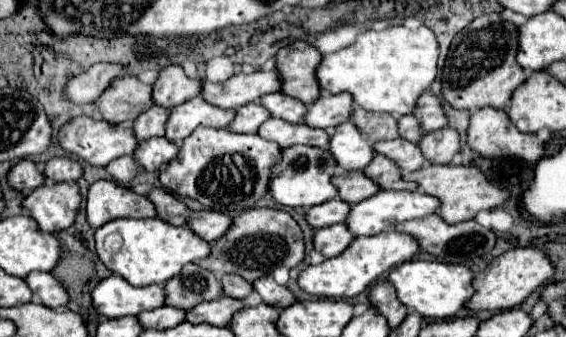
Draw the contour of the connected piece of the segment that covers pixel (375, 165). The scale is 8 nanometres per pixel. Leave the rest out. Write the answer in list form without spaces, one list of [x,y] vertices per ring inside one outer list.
[[[376,155],[376,159],[372,159],[372,163],[364,169],[364,173],[368,173],[368,177],[374,183],[378,183],[382,189],[404,189],[404,191],[418,189],[416,183],[402,179],[402,173],[396,161],[388,159],[386,155]]]

